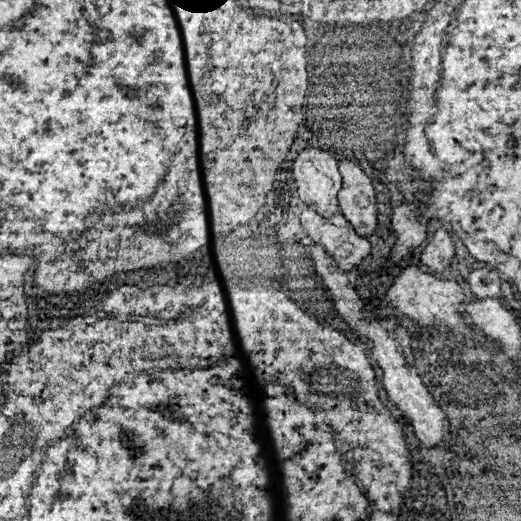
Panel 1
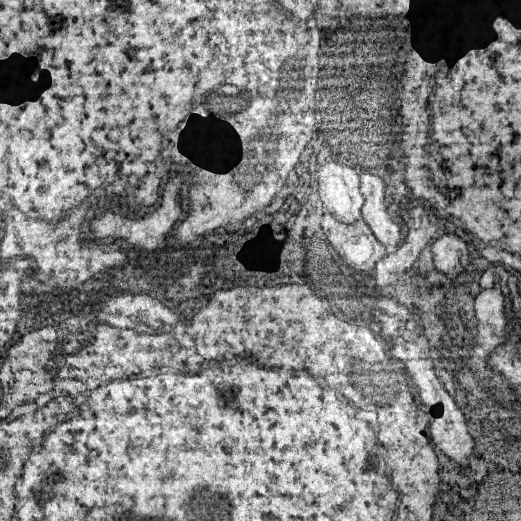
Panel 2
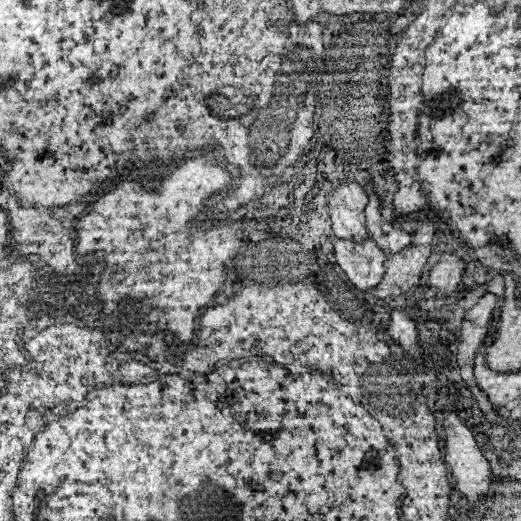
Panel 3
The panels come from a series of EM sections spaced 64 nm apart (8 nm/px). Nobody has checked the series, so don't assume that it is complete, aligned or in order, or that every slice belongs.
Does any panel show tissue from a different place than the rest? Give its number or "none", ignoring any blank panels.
none

